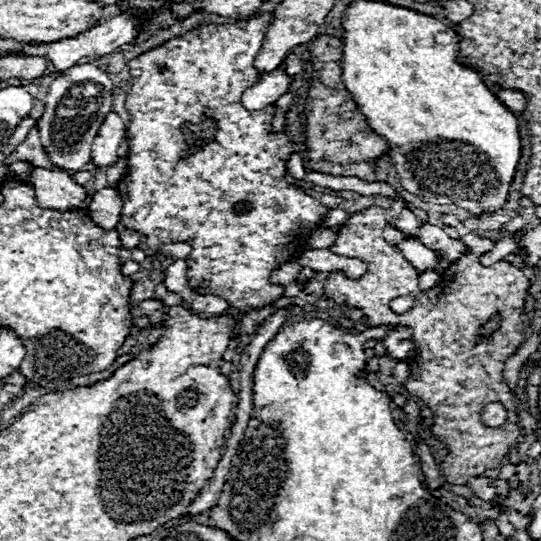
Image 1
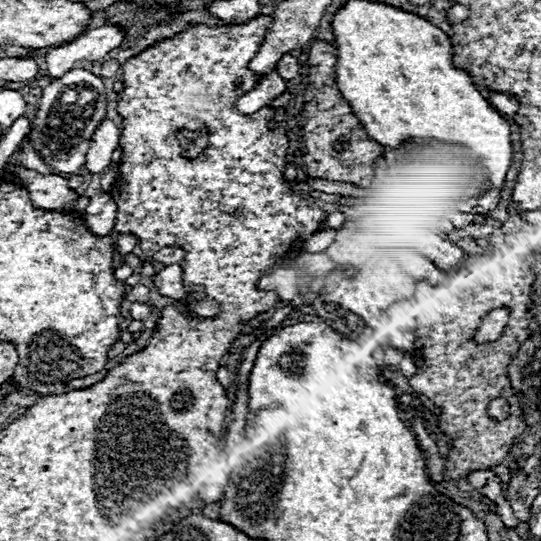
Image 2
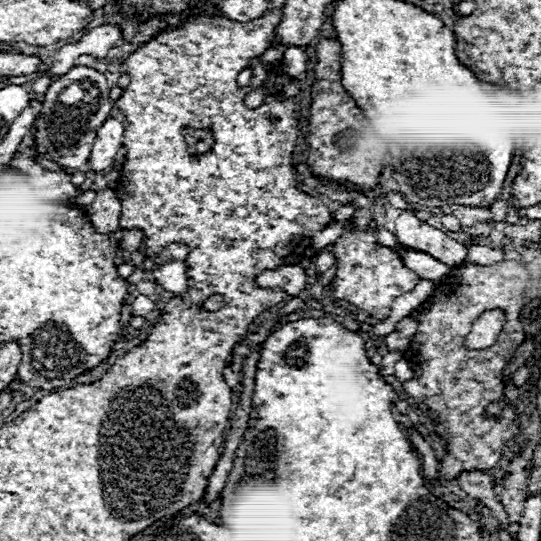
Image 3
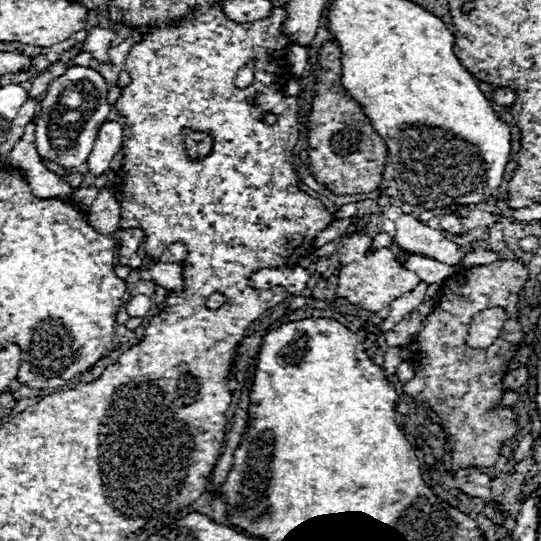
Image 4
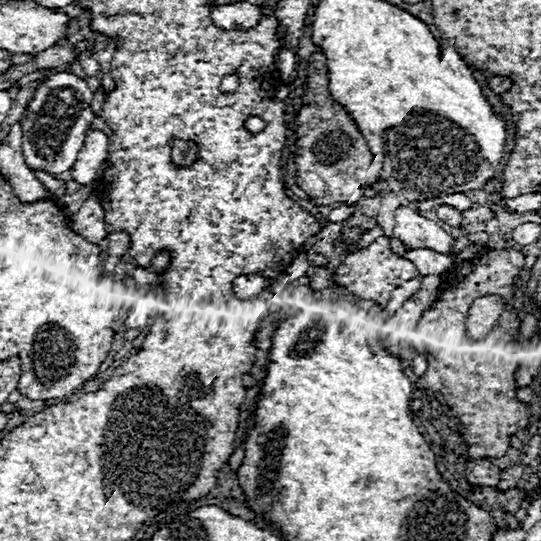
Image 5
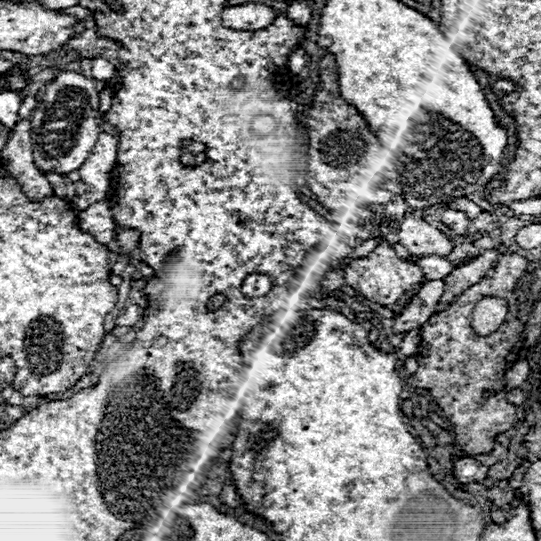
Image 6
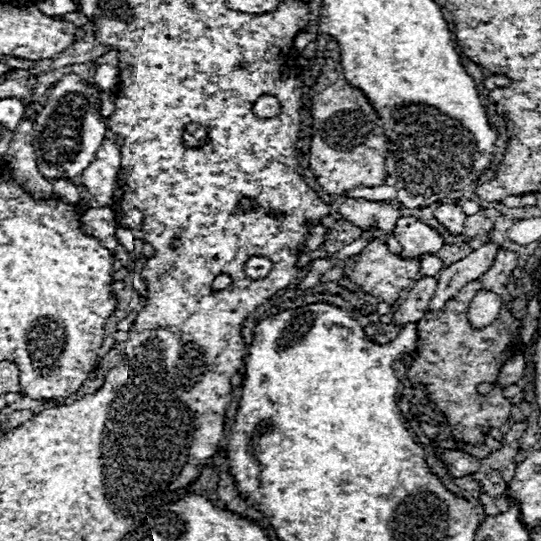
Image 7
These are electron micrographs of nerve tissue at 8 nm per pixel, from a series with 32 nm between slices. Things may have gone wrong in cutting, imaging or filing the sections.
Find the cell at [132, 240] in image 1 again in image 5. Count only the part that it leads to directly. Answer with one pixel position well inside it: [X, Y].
[117, 242]

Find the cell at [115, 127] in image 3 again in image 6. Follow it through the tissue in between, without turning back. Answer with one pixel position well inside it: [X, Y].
[96, 173]

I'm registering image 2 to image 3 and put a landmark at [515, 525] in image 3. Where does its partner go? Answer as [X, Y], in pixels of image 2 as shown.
[520, 521]

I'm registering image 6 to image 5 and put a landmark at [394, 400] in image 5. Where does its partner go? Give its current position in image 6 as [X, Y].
[384, 400]

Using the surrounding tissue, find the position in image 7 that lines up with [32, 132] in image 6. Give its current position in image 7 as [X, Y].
[36, 136]

